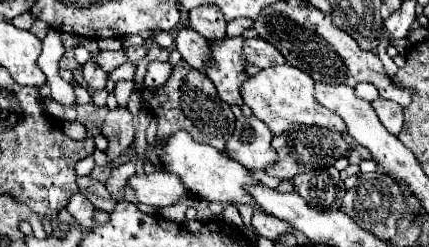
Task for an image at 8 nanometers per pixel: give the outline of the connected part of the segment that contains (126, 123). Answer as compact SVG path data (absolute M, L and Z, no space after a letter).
M117 108L107 112L107 118L101 126L103 136L107 136L109 140L109 148L107 148L107 160L115 162L123 150L129 148L129 144L133 142L133 124L131 124L131 114L125 108Z

